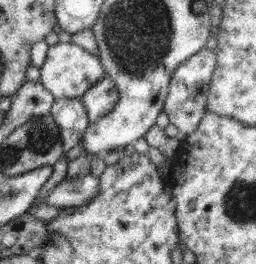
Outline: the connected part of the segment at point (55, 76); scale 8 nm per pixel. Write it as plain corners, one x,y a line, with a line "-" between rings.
60,43
49,46
45,62
40,68
41,77
39,83
51,92
54,99
80,98
94,83
97,83
104,75
101,61
78,47
75,43

